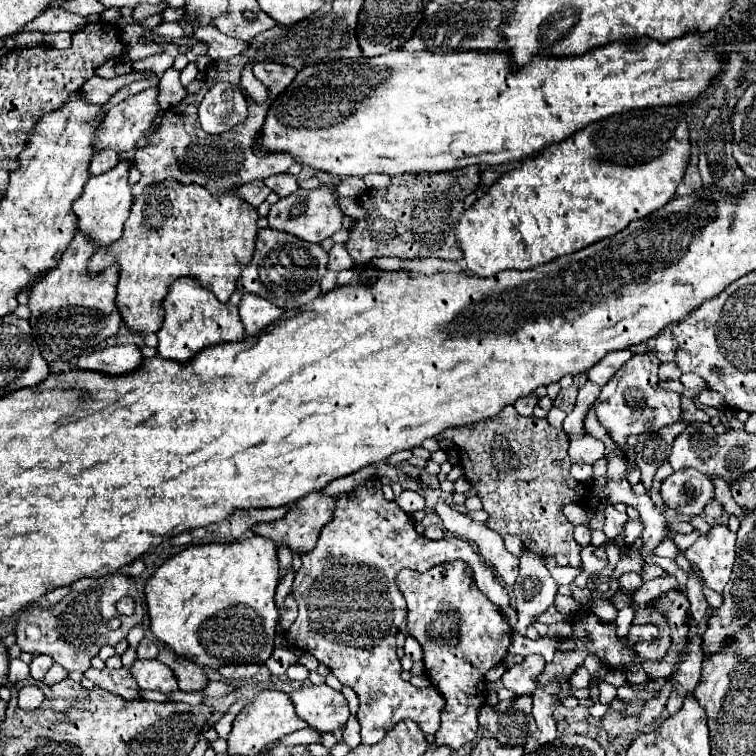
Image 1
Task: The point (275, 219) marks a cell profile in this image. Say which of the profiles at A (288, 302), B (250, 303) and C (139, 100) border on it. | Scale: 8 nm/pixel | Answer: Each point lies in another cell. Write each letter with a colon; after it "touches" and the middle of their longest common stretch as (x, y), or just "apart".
A: touches (293, 236)
B: apart
C: apart

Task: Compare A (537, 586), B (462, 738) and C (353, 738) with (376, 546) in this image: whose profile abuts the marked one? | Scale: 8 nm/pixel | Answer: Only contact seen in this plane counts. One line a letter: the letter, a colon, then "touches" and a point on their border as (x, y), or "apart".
A: touches (511, 596)
B: touches (435, 566)
C: touches (360, 727)

